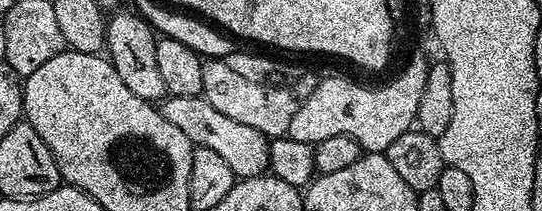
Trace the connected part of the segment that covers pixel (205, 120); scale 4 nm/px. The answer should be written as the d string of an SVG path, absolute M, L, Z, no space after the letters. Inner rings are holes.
M168 96L162 99L161 109L165 120L169 120L169 124L174 124L176 128L181 128L181 132L189 136L195 147L210 148L220 154L225 159L225 164L233 168L236 179L258 178L260 174L268 173L270 141L266 134L257 132L257 128L249 128L249 124L241 124L238 120L217 112L217 108L213 108L213 104L209 104L202 96Z

